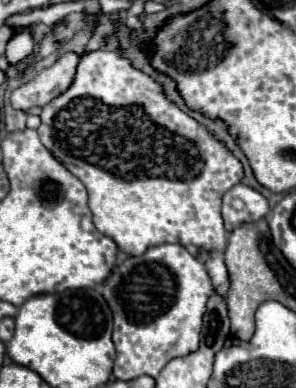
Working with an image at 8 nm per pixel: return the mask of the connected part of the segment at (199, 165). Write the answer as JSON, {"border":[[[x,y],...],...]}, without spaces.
{"border":[[[117,51],[85,53],[77,65],[73,85],[41,109],[37,133],[51,155],[87,187],[95,227],[111,237],[127,255],[141,255],[161,243],[221,249],[227,233],[221,219],[223,195],[241,181],[241,163],[207,133],[195,119],[165,99],[161,87],[133,69]]]}

